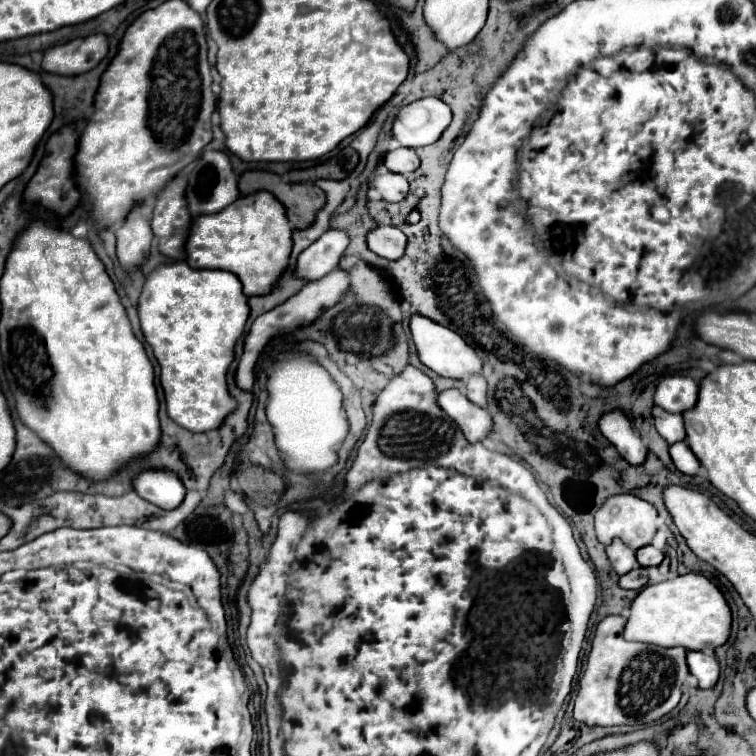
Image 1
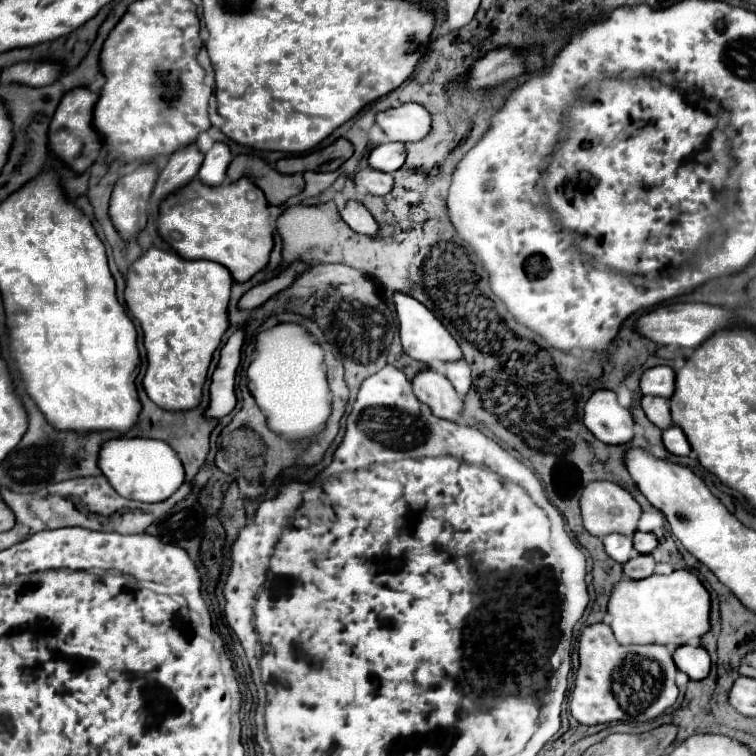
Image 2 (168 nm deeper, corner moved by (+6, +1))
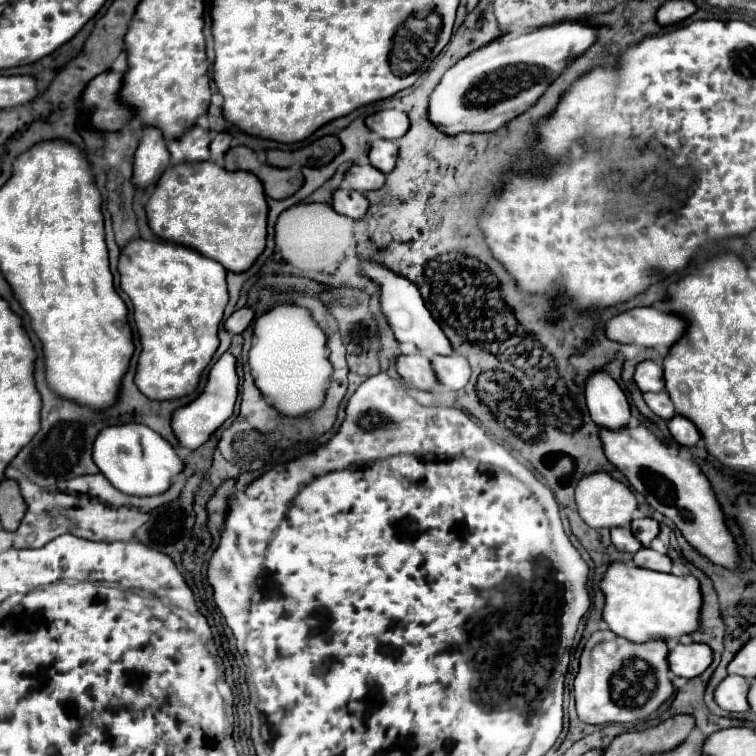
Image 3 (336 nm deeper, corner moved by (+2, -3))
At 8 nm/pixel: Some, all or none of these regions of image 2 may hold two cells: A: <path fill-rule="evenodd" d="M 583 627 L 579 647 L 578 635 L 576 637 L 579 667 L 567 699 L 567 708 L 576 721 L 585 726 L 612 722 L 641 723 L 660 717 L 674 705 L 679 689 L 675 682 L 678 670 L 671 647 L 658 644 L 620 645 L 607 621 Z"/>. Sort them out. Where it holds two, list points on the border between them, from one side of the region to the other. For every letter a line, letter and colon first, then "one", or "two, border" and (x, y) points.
A: one

